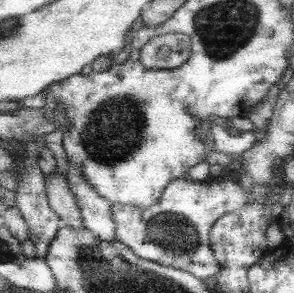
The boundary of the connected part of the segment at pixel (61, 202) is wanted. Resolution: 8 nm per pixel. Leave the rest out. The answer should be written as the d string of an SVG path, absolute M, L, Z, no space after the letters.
M57 169L48 181L48 195L50 198L50 205L65 221L67 227L75 227L85 229L85 222L83 222L82 208L79 207L76 194L72 191L72 185L67 181L67 176Z

